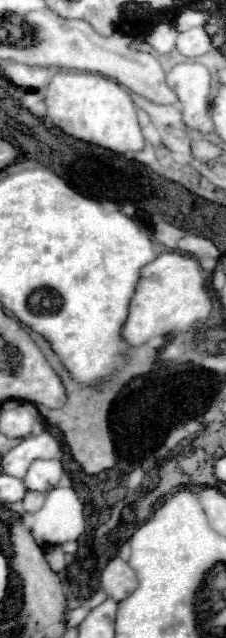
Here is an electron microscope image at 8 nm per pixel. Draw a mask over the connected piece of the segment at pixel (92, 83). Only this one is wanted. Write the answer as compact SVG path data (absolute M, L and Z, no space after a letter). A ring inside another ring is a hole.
M58 72L48 84L46 106L52 122L78 140L118 154L138 152L144 148L144 138L130 92L106 76L90 72Z

